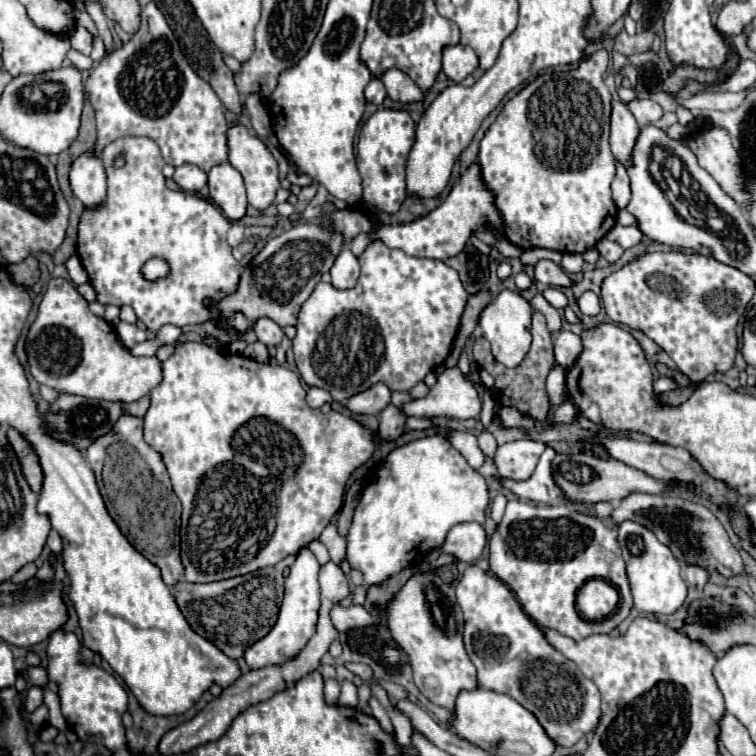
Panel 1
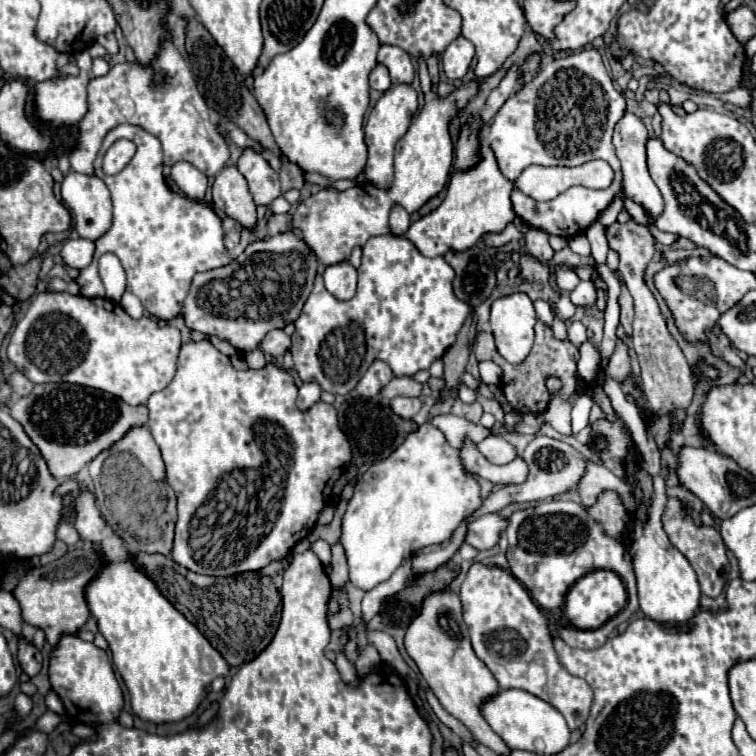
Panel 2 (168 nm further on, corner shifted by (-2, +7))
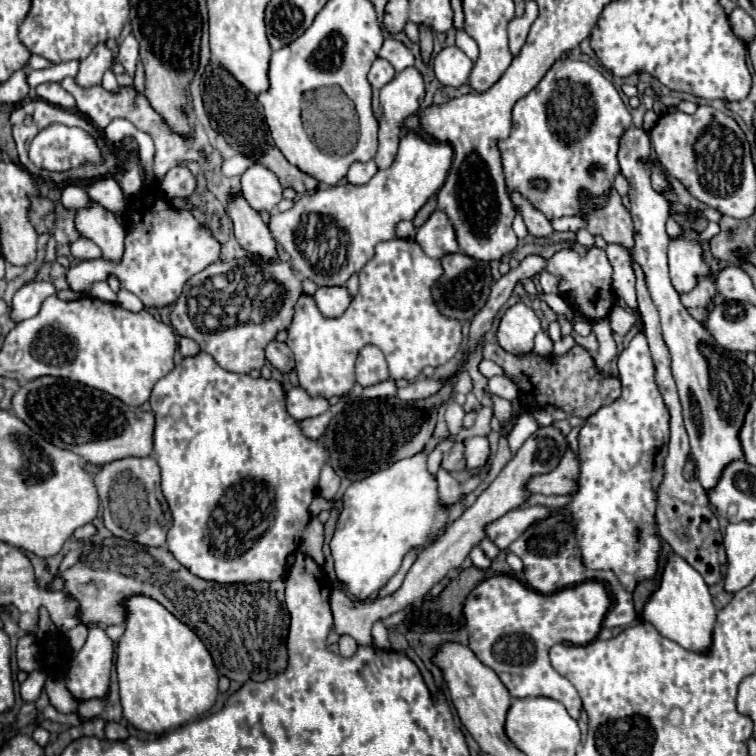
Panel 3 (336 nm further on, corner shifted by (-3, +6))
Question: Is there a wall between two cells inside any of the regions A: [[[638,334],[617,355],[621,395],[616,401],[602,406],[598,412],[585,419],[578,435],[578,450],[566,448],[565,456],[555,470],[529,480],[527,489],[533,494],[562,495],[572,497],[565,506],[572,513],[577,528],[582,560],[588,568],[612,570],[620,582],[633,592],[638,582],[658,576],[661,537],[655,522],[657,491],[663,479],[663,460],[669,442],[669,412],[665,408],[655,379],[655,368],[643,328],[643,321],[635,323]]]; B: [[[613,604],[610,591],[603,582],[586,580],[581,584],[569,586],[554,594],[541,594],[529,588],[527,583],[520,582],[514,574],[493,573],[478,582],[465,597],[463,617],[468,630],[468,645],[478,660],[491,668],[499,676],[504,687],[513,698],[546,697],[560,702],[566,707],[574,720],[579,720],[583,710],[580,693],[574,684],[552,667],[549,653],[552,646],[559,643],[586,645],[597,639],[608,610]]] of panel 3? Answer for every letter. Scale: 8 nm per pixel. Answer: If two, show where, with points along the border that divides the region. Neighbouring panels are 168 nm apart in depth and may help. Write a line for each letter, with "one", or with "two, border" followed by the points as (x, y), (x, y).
A: two, border (577, 451), (580, 463), (577, 479), (578, 487), (572, 496)
B: one

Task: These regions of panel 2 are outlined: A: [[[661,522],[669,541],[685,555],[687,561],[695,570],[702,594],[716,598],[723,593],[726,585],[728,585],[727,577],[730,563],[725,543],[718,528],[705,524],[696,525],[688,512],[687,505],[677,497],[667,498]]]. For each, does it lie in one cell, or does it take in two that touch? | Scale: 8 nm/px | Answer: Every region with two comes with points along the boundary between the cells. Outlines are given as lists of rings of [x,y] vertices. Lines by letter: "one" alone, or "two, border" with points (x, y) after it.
A: one

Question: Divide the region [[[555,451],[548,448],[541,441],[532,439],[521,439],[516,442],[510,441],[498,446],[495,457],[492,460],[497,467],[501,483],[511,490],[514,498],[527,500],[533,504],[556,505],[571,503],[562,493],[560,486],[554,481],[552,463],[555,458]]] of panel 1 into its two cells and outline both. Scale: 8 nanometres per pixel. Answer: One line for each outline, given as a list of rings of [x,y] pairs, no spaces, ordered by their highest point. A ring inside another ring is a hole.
[[[532,439],[510,441],[498,446],[492,461],[497,467],[500,478],[521,482],[531,478],[539,463],[539,457],[546,448],[545,443],[535,442]]]
[[[546,448],[539,457],[539,463],[531,478],[517,482],[515,480],[500,478],[504,487],[511,490],[514,498],[527,500],[533,504],[556,505],[571,503],[562,493],[560,486],[554,481],[552,463],[555,458],[555,451]]]

